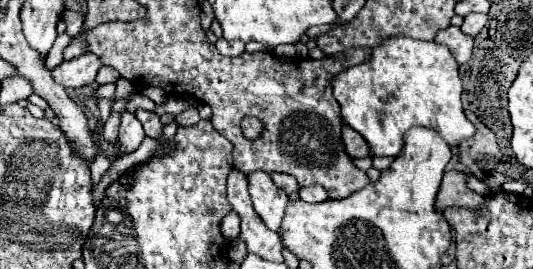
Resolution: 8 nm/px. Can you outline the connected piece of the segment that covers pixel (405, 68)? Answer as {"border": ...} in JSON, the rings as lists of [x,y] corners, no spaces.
{"border":[[[396,36],[382,46],[372,50],[372,60],[368,64],[352,66],[344,72],[340,72],[334,82],[334,98],[338,100],[342,108],[342,120],[354,128],[370,146],[372,156],[392,156],[396,158],[402,152],[404,146],[404,134],[414,128],[430,128],[436,130],[450,148],[458,148],[460,142],[466,138],[472,138],[476,134],[476,128],[468,118],[464,116],[462,108],[462,82],[458,76],[458,64],[452,58],[450,50],[436,42],[424,42],[424,40],[412,40],[406,36]]]}

